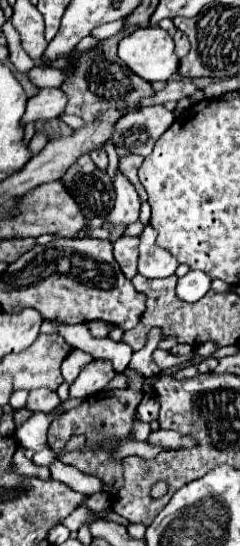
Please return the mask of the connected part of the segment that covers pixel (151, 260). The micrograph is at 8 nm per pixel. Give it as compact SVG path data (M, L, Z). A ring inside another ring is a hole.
M148 224L144 226L140 238L140 258L138 258L138 272L146 278L168 278L176 272L178 260L170 256L166 250L156 246L156 232Z

